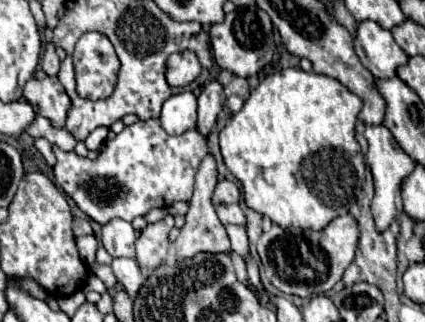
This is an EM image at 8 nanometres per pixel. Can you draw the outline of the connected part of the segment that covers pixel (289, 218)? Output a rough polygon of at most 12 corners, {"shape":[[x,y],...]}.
{"shape":[[288,68],[220,132],[246,206],[320,230],[354,204],[362,100]]}

